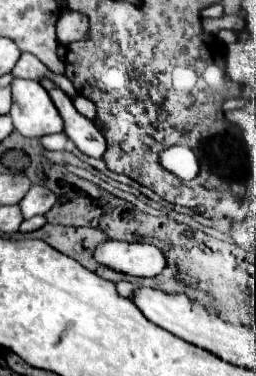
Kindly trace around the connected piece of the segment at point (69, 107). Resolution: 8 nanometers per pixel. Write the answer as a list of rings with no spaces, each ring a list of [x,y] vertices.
[[[42,79],[40,81],[42,87],[48,91],[48,95],[52,97],[62,121],[64,121],[64,135],[68,139],[74,141],[74,145],[86,153],[88,157],[96,157],[96,159],[102,159],[104,151],[106,151],[106,141],[100,133],[100,129],[84,115],[80,115],[74,105],[72,105],[72,99],[62,91],[58,89],[52,81],[48,79]]]

